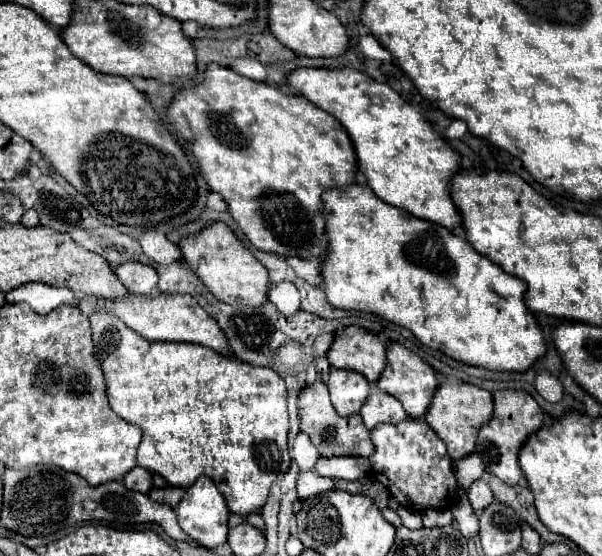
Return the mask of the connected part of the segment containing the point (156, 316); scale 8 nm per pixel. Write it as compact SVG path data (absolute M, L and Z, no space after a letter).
M160 294L158 298L130 296L122 302L104 302L94 296L82 296L80 310L86 316L102 306L108 312L114 312L128 328L136 330L150 342L194 342L206 348L214 348L216 352L230 352L230 344L224 330L212 316L206 314L206 310L190 294Z

